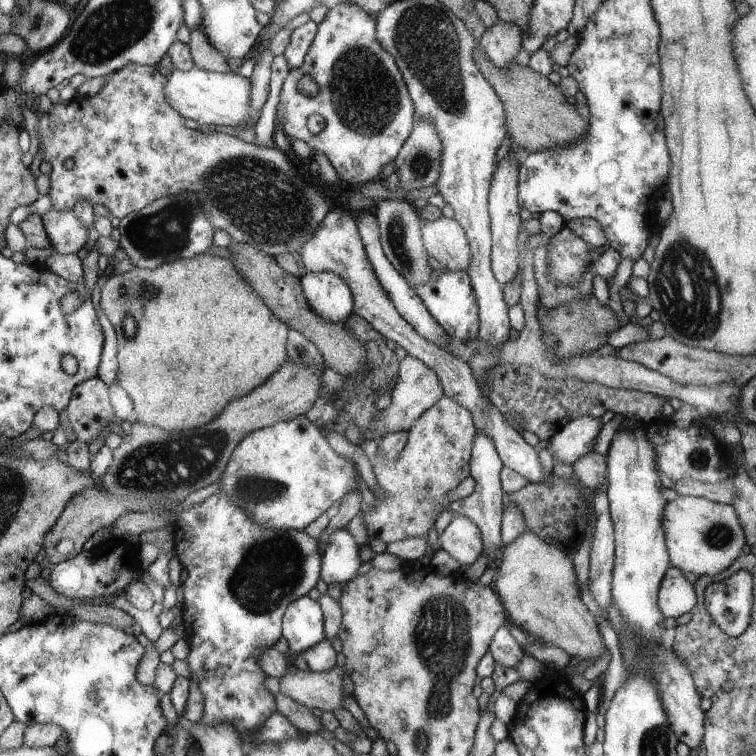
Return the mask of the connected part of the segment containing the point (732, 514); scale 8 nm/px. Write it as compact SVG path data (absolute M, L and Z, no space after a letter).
M680 495L666 502L665 532L670 567L681 568L688 574L692 572L700 577L718 576L720 572L726 572L726 568L734 564L734 560L744 552L743 548L748 543L736 509L688 495Z

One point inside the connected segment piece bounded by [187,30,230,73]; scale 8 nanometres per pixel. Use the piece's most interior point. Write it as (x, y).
(205, 57)

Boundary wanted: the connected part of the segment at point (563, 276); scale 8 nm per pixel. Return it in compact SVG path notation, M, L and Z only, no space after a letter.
M564 229L552 236L548 248L548 276L554 284L576 284L588 270L595 248L571 230Z

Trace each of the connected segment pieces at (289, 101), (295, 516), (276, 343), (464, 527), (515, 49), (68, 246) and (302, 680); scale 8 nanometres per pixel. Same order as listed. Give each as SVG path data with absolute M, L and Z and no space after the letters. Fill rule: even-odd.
M338 4L337 7L329 9L326 17L321 22L321 26L318 27L318 34L314 37L313 44L309 48L309 54L306 55L305 63L302 64L300 68L289 70L288 76L286 80L284 80L281 88L280 102L278 103L277 110L278 118L276 118L276 120L278 128L282 129L291 141L296 138L298 138L298 140L304 140L313 152L324 154L336 170L338 178L344 180L344 182L348 182L348 184L364 185L366 182L378 181L378 178L382 176L382 168L384 168L388 162L394 162L394 160L397 159L398 152L405 146L406 140L410 138L410 134L412 134L416 123L414 116L416 109L408 94L408 88L406 88L406 83L404 82L404 78L402 78L401 69L396 66L392 54L386 52L386 50L382 48L382 44L378 42L378 38L376 38L375 16L370 16L369 12L364 12L364 10L358 8L356 4ZM304 76L310 76L317 84L319 91L315 97L306 96L306 94L302 94L302 92L298 90L298 82Z
M306 415L296 416L292 420L284 421L281 423L272 424L272 426L261 428L260 430L252 432L250 435L247 435L244 440L237 447L234 448L230 460L225 468L224 474L221 476L221 479L218 482L218 488L220 492L226 492L228 498L238 506L242 508L256 524L264 526L264 528L276 528L276 530L295 530L303 531L304 528L308 527L310 523L313 523L320 515L328 511L328 508L336 502L336 500L342 500L346 495L349 495L350 492L354 490L360 490L360 496L362 496L363 504L365 508L370 508L372 502L374 502L374 494L363 481L360 472L356 469L356 465L347 457L338 455L334 449L330 446L326 437L319 427L310 422Z
M203 253L192 259L180 259L172 263L164 263L155 269L134 267L123 274L112 274L100 291L100 306L110 320L117 336L118 386L121 386L134 405L135 420L146 426L158 426L162 430L191 430L208 424L218 417L220 412L229 406L232 400L242 398L246 394L261 387L270 376L284 366L284 346L288 336L289 325L282 321L262 300L262 296L254 290L250 280L238 272L238 266L231 259Z
M458 515L440 534L439 546L463 567L468 567L483 554L484 534L475 521Z
M499 20L494 26L486 29L477 39L477 44L498 68L506 68L522 48L521 34L516 24Z
M51 208L42 217L42 222L44 223L44 230L46 230L48 240L50 240L50 247L54 248L56 254L60 254L60 256L76 255L88 240L88 228L76 218L73 210L58 212L58 210Z
M334 666L328 672L296 670L292 667L279 678L280 693L310 709L333 713L338 708L344 708L342 698L346 694L342 688L343 675L340 666Z

